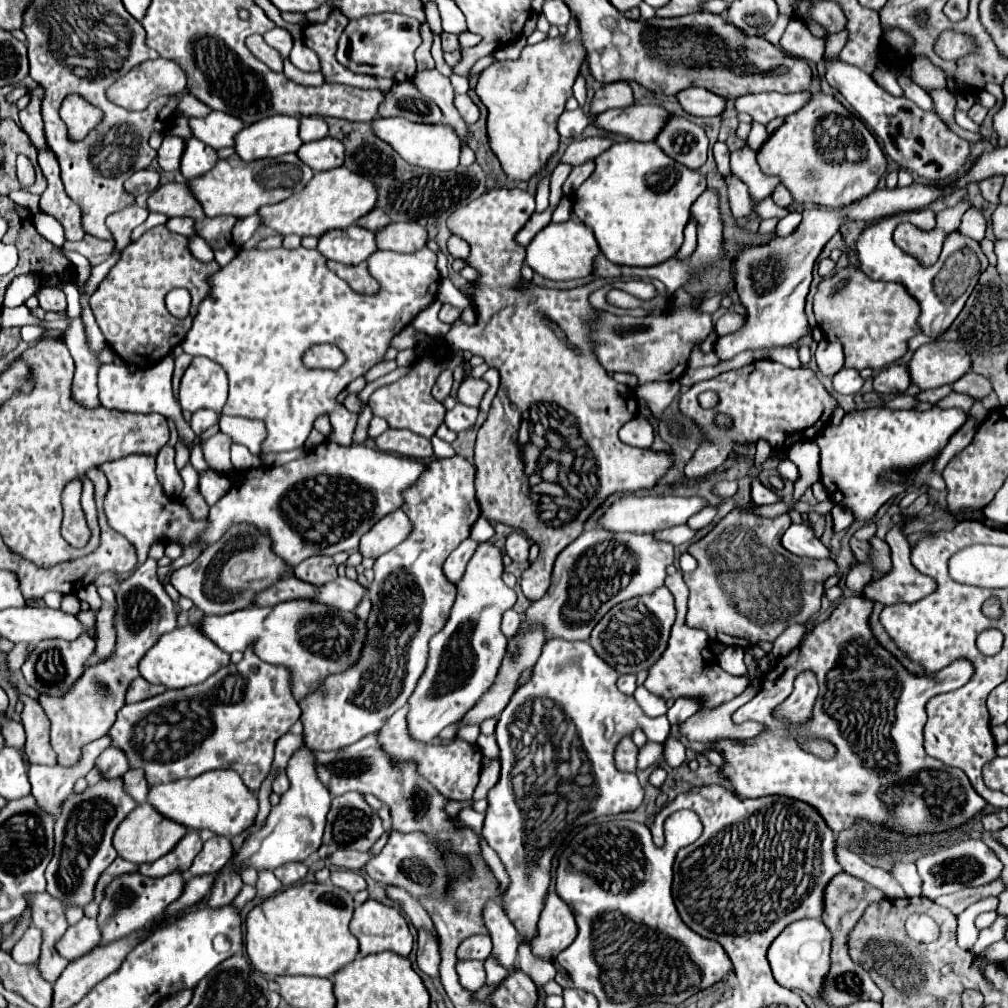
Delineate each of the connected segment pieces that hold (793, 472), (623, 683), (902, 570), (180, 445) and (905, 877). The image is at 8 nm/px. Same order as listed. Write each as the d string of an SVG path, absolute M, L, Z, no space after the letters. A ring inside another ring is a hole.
M784 459L784 461L778 463L778 475L780 475L782 479L796 481L796 479L798 479L798 467L794 465L794 469L792 469L792 461L790 461L790 459Z
M620 675L618 677L618 689L626 695L632 695L636 689L636 675Z
M896 523L888 533L886 533L886 543L890 545L892 549L892 571L888 575L884 575L880 581L872 581L864 587L862 595L870 601L878 601L882 603L884 607L888 605L894 605L894 603L916 603L918 599L924 599L926 595L930 595L934 589L936 589L936 583L934 579L926 577L926 575L920 575L912 563L910 563L910 543L908 543L908 537L902 533L904 525L902 523Z
M178 439L178 443L176 443L176 467L178 469L182 469L186 463L188 463L188 457L190 457L190 451L188 451L188 447L184 445L184 441L180 441Z
M898 863L894 867L892 875L904 887L908 897L920 897L922 895L922 879L920 879L914 863Z

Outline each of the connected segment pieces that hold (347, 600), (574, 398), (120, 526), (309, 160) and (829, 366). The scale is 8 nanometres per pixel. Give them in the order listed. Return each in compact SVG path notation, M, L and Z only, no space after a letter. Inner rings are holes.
M338 577L322 585L314 601L342 611L352 611L362 601L364 595L366 595L366 587L362 587L358 581L350 581L348 577Z
M502 187L492 189L484 193L482 197L474 199L466 207L454 211L448 219L448 229L462 237L470 245L470 255L466 259L468 265L472 265L478 271L478 279L474 281L474 295L470 299L474 311L476 311L476 323L466 325L462 317L458 317L452 323L452 329L446 333L446 341L452 349L466 349L474 355L482 355L490 367L496 367L500 371L500 389L492 401L492 407L488 411L488 419L478 429L476 439L476 499L480 505L482 517L488 521L500 521L514 529L520 529L528 535L532 543L540 547L538 559L522 573L522 593L530 601L542 599L542 595L550 587L550 575L552 565L558 553L566 547L566 543L572 543L580 533L584 521L592 515L592 511L604 503L604 499L612 493L624 493L624 491L638 491L648 489L658 483L658 479L668 471L672 465L672 457L666 453L656 453L652 449L641 449L626 445L618 439L618 429L628 421L634 419L634 413L638 413L638 403L634 389L626 385L618 385L606 369L598 363L598 357L592 351L592 339L590 339L590 323L598 321L598 311L588 303L588 295L596 289L604 286L604 279L596 279L588 285L560 291L560 289L548 289L538 287L534 283L526 283L524 287L518 287L522 281L520 269L524 265L526 247L516 243L516 233L528 223L532 213L536 211L534 195L528 191L522 191L518 187ZM550 323L556 323L566 339L572 345L582 345L582 351L572 351L566 341L562 341ZM548 435L552 435L552 441L562 441L562 449L570 451L574 461L568 471L568 485L564 487L564 495L560 497L540 497L538 487L534 489L530 483L532 475L538 475L542 463L538 459L528 459L528 455L534 455L530 451L538 451L536 441L550 441Z
M126 455L118 461L100 465L108 477L110 489L106 493L104 511L112 529L122 533L138 551L138 561L144 563L148 551L154 543L178 543L182 549L196 545L202 531L208 525L208 519L194 521L184 503L174 497L168 497L162 489L162 483L156 477L156 457L150 455Z
M324 137L320 141L304 143L298 151L298 157L312 169L312 171L328 171L342 167L346 161L346 149L342 141L334 137Z
M826 339L820 341L818 349L816 349L816 363L824 375L834 377L834 373L838 373L844 367L842 345L838 341L834 341L834 343L830 343Z

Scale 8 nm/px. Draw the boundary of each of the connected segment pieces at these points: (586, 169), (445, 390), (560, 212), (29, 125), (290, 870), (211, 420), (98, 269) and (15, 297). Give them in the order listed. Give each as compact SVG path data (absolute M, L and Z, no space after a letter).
M588 161L588 163L584 163L584 165L574 167L572 173L570 173L570 177L566 179L566 183L564 183L564 187L562 187L564 195L572 195L572 193L590 177L592 171L594 171L594 161Z
M446 369L446 371L442 371L442 375L436 381L436 385L432 389L432 397L442 403L450 395L450 389L452 389L452 373Z
M568 197L560 199L560 205L556 207L556 211L552 213L552 221L568 221L572 215L572 203Z
M36 87L30 95L32 95L32 101L28 103L28 107L25 107L19 112L19 120L23 131L26 131L30 135L32 143L38 149L46 149L48 145L46 145L46 139L44 139L43 120L41 116L44 91L42 91L42 87Z
M286 863L286 865L282 865L274 871L274 875L278 875L280 883L286 885L286 887L290 887L290 885L298 883L300 879L304 879L306 873L308 873L308 867L304 863Z
M200 409L200 411L196 411L196 413L192 415L190 427L192 427L192 431L194 431L196 435L202 435L202 433L204 433L208 427L212 427L216 421L218 421L218 413L214 413L214 411L210 411L210 409Z
M112 253L110 255L110 259L106 259L104 263L100 263L100 265L96 265L96 267L92 267L92 277L88 279L88 283L86 283L86 293L88 295L92 295L94 291L96 291L96 287L98 287L98 283L106 277L106 273L110 271L110 267L116 263L120 259L120 253Z
M20 275L8 285L4 307L24 305L26 299L32 297L34 293L36 293L36 275Z

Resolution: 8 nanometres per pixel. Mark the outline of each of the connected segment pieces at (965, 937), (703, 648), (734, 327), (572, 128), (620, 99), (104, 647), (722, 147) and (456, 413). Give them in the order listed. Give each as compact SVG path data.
M986 897L972 903L970 907L966 907L966 911L958 915L958 945L962 949L972 947L976 941L976 931L978 931L974 925L976 917L984 911L994 911L994 907L998 907L998 897Z
M676 571L674 575L666 577L666 587L670 589L670 593L676 599L676 621L672 625L670 631L670 641L666 651L662 653L662 657L656 661L654 667L650 667L648 671L648 679L644 681L644 687L652 693L656 693L662 699L678 699L678 697L700 697L704 701L702 707L716 707L722 705L730 699L734 699L736 695L740 695L750 679L748 677L734 677L734 675L726 675L726 671L722 671L716 663L714 653L710 651L710 639L704 631L700 629L692 629L684 623L686 617L686 601L688 601L688 587L682 579L682 571Z
M728 311L728 313L724 313L724 315L716 321L714 329L716 329L718 335L728 335L728 333L738 331L738 329L744 325L744 321L746 321L744 315L738 315L738 313L730 313L730 311Z
M564 111L558 119L558 133L562 137L578 137L588 127L588 123L590 123L590 119L586 113Z
M614 81L614 83L600 87L594 93L592 103L590 103L590 113L596 115L614 107L630 107L632 103L634 103L634 97L632 97L630 85L624 81Z
M100 609L96 617L96 649L86 661L86 667L96 665L114 649L114 609Z
M716 141L712 151L714 151L714 159L716 159L716 165L718 165L718 171L720 171L724 177L728 177L728 175L730 175L730 151L728 151L726 143Z
M458 403L452 411L446 411L446 417L444 417L444 423L450 431L464 431L468 427L474 425L476 421L476 415L478 415L478 409L476 407L466 407L462 403Z

